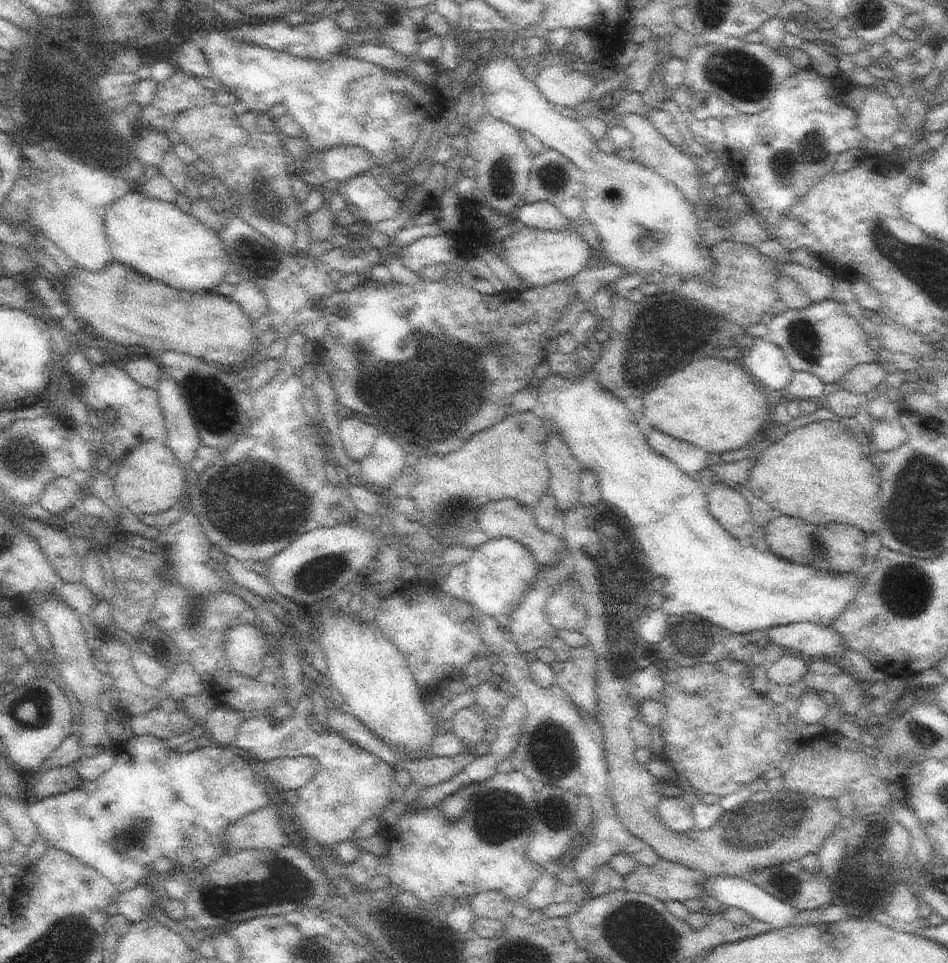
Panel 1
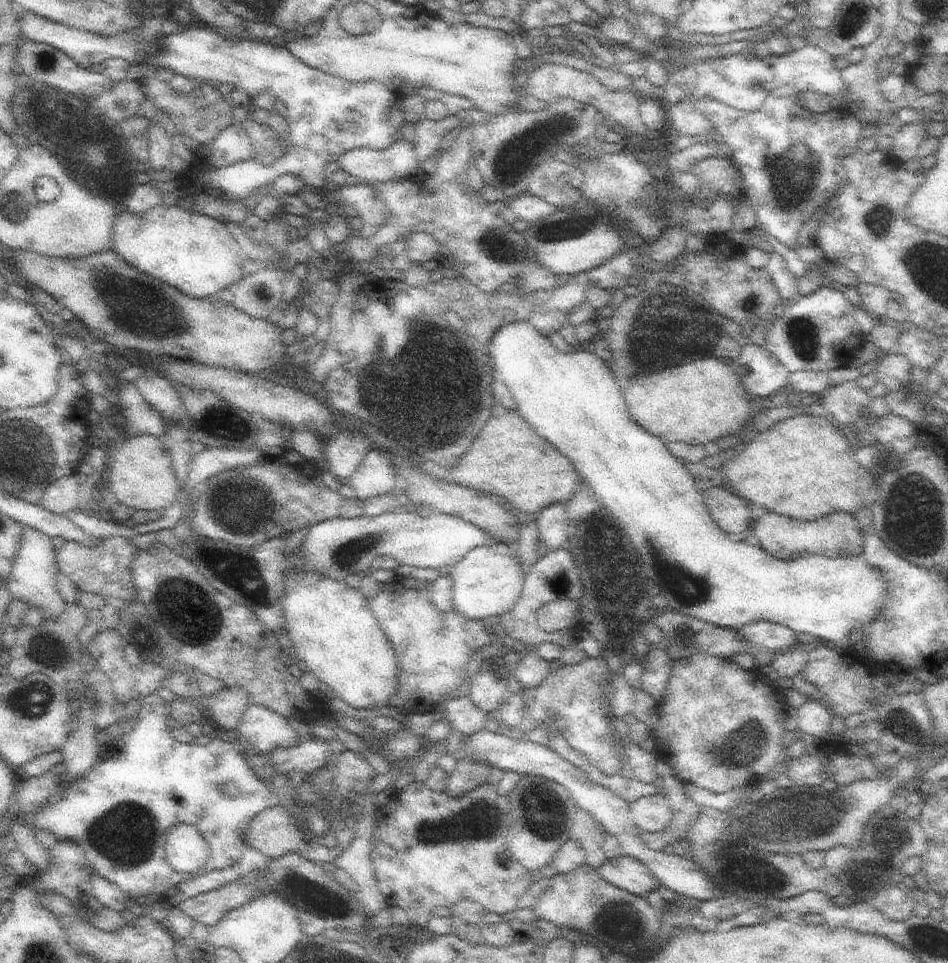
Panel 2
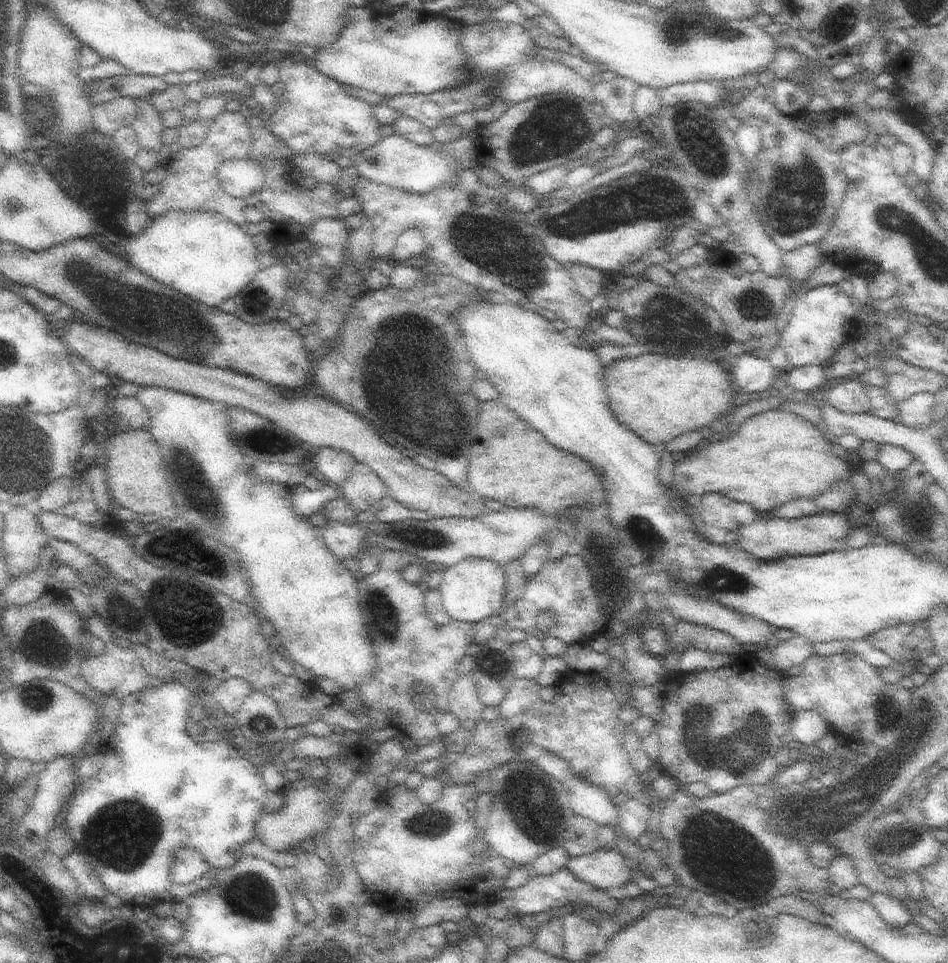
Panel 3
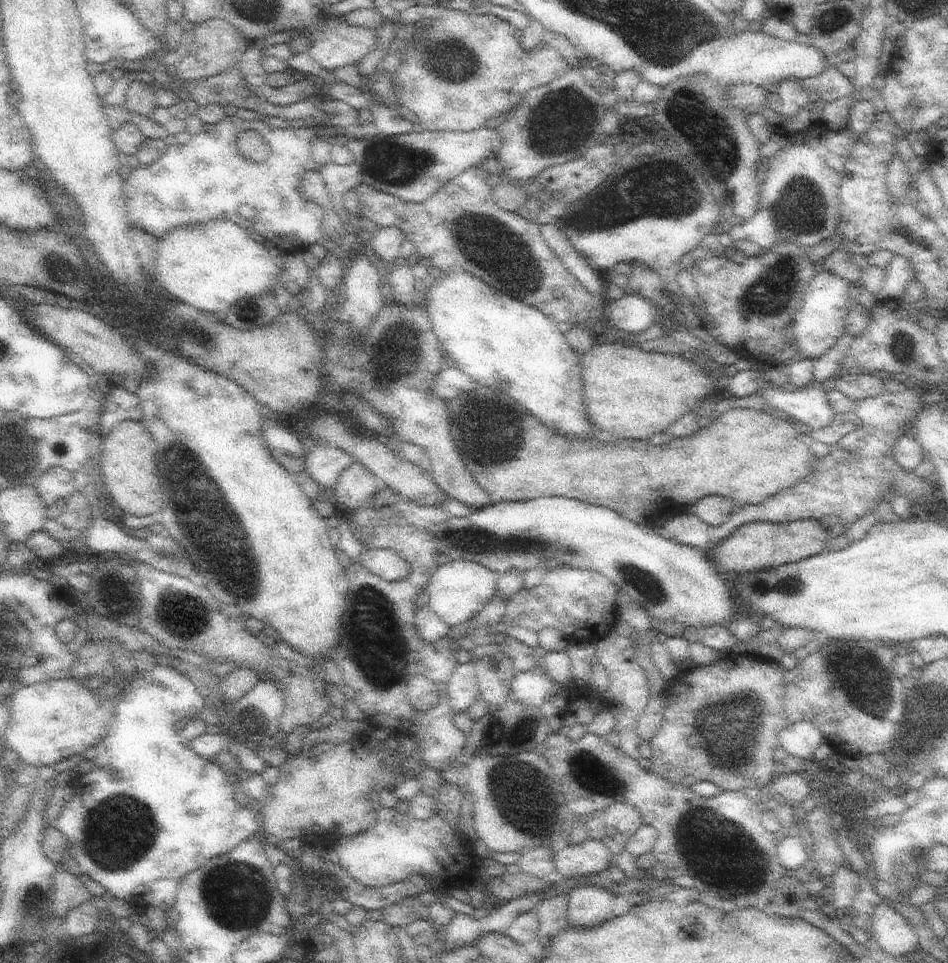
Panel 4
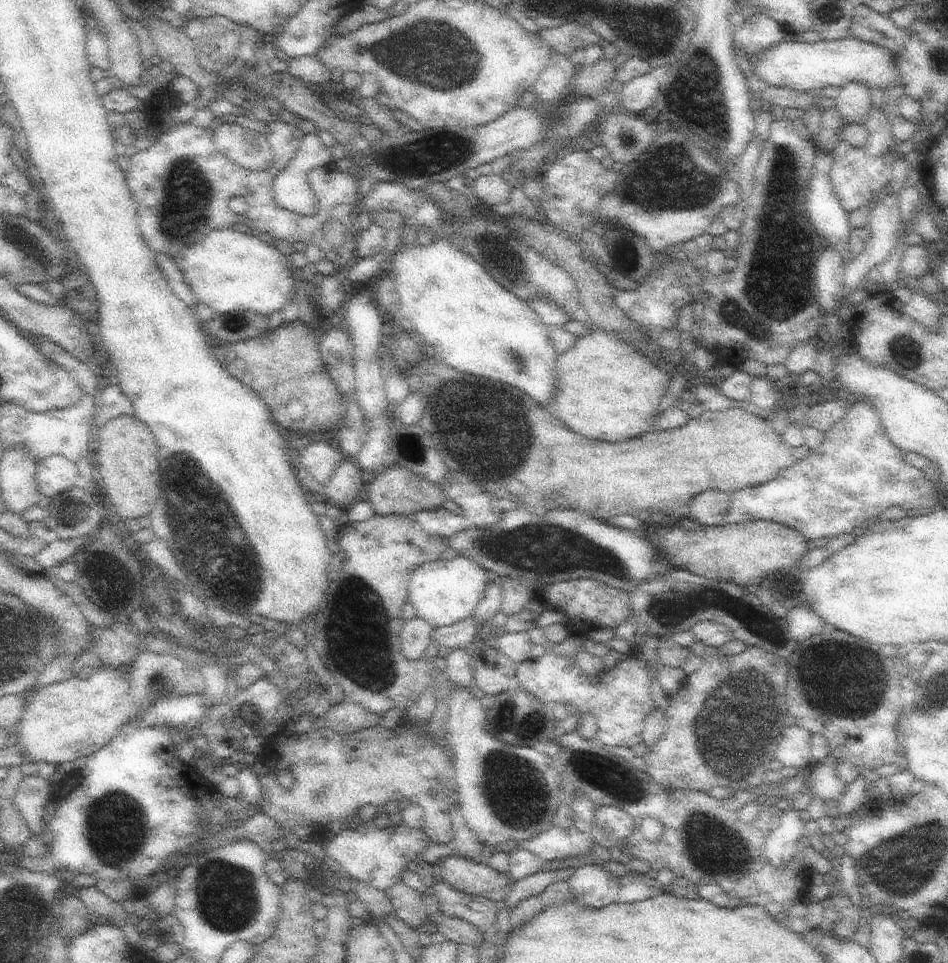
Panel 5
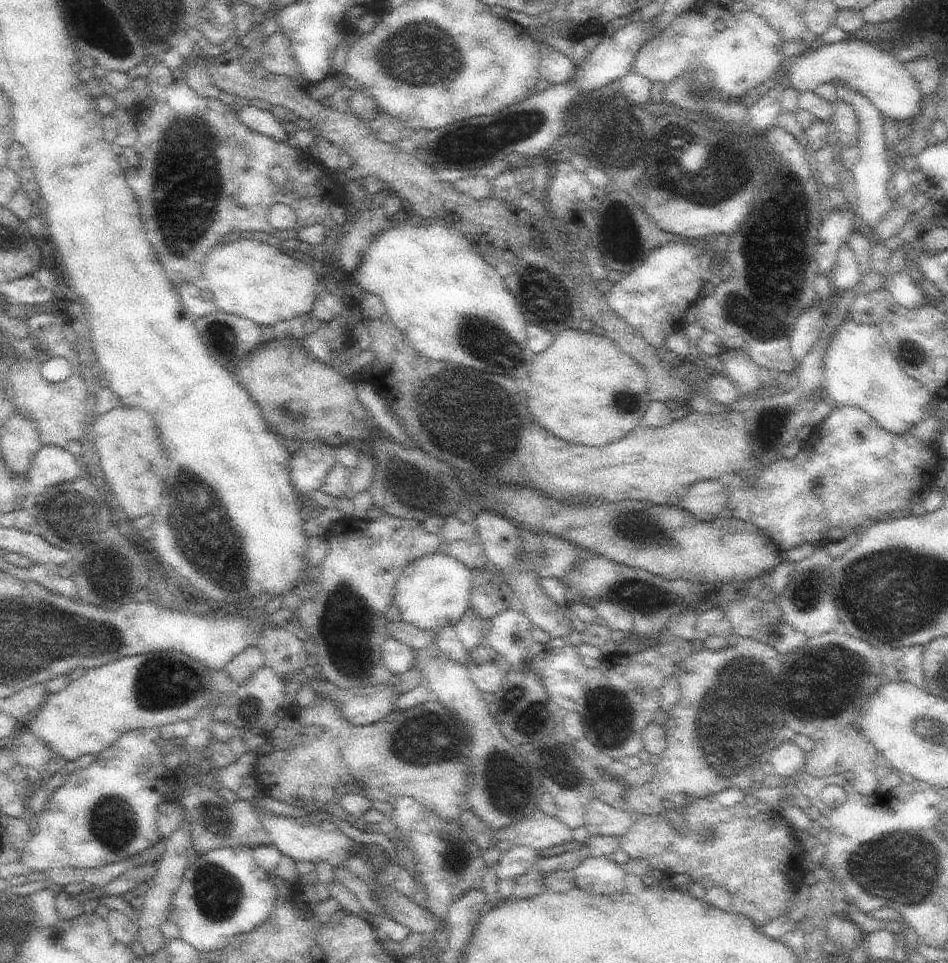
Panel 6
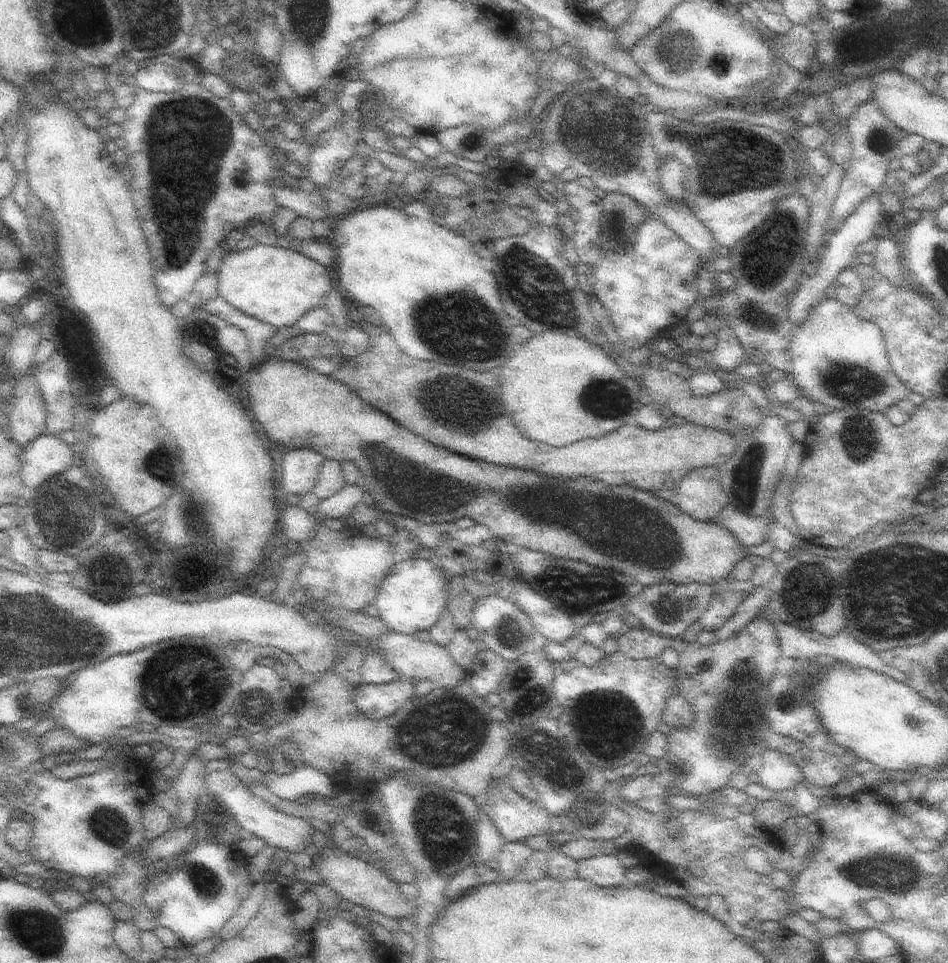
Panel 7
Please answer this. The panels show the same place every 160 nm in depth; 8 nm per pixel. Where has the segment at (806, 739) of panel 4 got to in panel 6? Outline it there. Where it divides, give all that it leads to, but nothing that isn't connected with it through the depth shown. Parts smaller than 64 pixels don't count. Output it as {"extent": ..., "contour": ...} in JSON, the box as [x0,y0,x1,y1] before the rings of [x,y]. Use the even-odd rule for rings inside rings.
{"extent":[770,740,808,781],"contour":[[[786,740],[770,756],[770,767],[773,774],[782,780],[792,781],[800,772],[805,771],[808,755],[796,742]]]}

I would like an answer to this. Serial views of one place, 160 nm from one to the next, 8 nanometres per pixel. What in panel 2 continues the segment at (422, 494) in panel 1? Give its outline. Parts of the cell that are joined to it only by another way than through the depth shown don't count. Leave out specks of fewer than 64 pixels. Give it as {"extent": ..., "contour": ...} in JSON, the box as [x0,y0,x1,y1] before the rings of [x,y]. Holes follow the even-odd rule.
{"extent":[442,401,584,517],"contour":[[[496,401],[487,424],[488,432],[484,426],[484,430],[478,434],[478,438],[474,440],[474,444],[471,444],[463,457],[457,460],[449,470],[442,472],[450,483],[498,495],[510,501],[521,513],[533,517],[538,517],[542,510],[555,502],[568,502],[578,487],[584,483],[571,460],[550,444],[550,441],[538,434],[538,431],[518,411],[508,410]]]}

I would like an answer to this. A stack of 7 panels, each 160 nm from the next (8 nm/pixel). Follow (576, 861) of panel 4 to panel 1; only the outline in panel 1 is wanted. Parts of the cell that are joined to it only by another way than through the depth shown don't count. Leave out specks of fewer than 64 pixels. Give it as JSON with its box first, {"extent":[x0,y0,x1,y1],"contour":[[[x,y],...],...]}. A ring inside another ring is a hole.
{"extent":[624,858,705,902],"contour":[[[660,858],[654,866],[637,863],[636,868],[624,876],[628,891],[648,894],[664,902],[668,900],[683,901],[703,900],[705,873],[696,869]]]}

